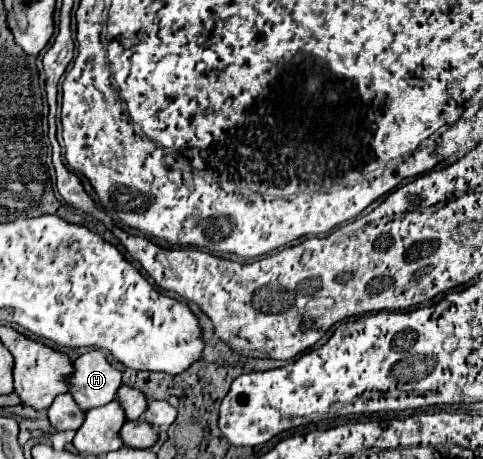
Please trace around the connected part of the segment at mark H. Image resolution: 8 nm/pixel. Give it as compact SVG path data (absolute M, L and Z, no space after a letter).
M90 350L74 362L76 372L70 376L70 394L82 410L104 406L116 400L122 384L122 372L116 370L102 350Z

